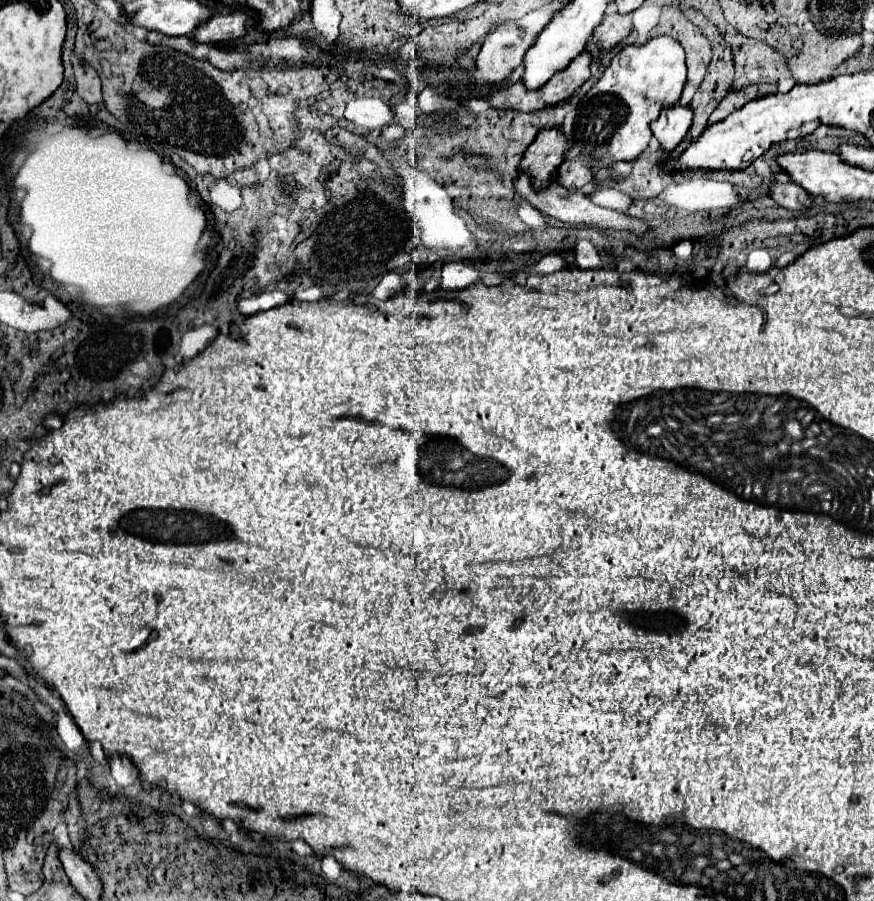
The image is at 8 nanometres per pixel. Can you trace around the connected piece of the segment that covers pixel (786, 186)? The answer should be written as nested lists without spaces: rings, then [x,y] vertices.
[[[772,183],[770,185],[770,197],[792,211],[802,211],[810,205],[810,195],[796,183]]]

